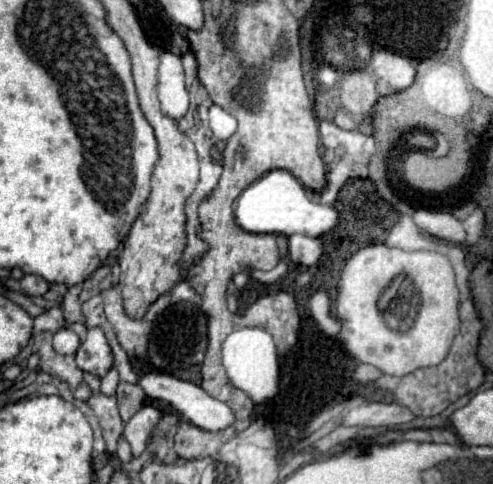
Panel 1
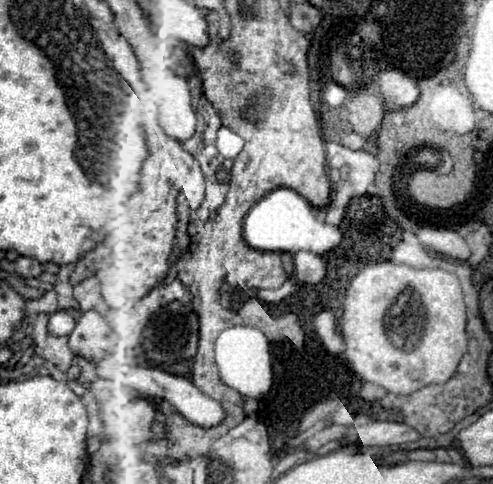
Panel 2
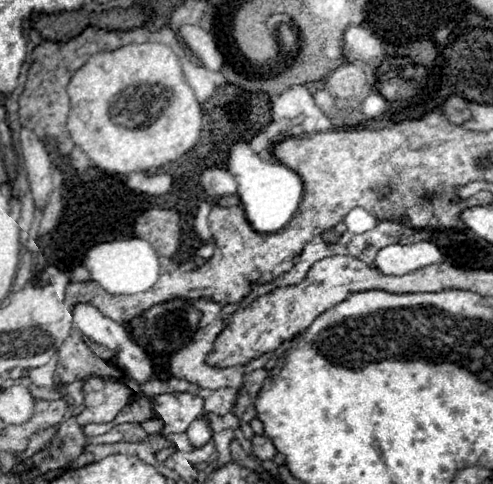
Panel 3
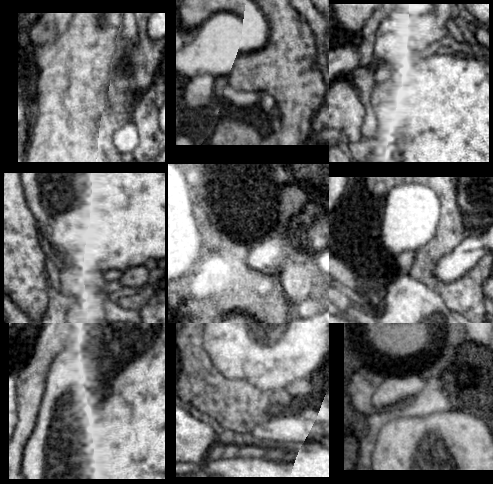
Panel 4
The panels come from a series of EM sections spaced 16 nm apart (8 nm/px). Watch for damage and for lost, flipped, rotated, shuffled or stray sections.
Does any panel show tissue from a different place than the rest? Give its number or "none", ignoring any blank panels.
none

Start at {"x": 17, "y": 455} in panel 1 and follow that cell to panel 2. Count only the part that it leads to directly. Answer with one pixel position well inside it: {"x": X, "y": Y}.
{"x": 11, "y": 460}

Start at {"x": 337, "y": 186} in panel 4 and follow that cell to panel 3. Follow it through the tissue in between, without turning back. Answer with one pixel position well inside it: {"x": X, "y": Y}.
{"x": 140, "y": 184}

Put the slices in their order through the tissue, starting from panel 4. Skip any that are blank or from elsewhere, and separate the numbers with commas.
4, 3, 2, 1

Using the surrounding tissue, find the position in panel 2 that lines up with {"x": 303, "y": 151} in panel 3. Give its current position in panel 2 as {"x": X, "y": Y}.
{"x": 312, "y": 176}

